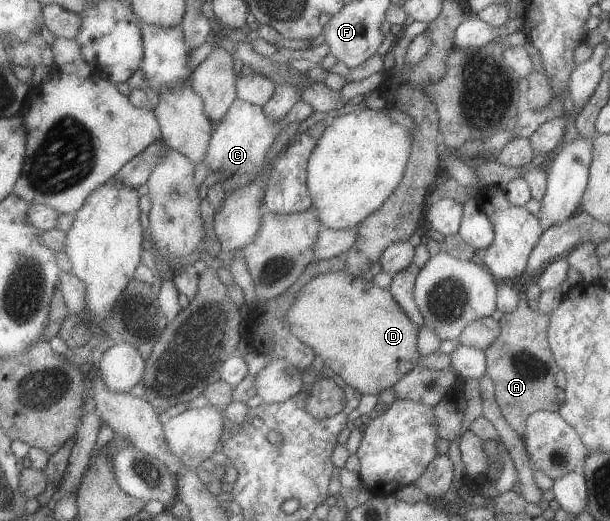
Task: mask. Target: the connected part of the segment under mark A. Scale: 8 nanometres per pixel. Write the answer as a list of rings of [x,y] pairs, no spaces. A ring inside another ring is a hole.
[[[565,288],[544,290],[538,296],[537,310],[532,310],[521,296],[518,305],[509,312],[503,313],[499,323],[499,334],[496,341],[485,352],[487,372],[496,380],[495,399],[506,423],[519,435],[523,436],[525,421],[535,411],[546,410],[557,412],[559,403],[556,400],[556,361],[547,343],[548,319],[552,309],[559,303]]]

